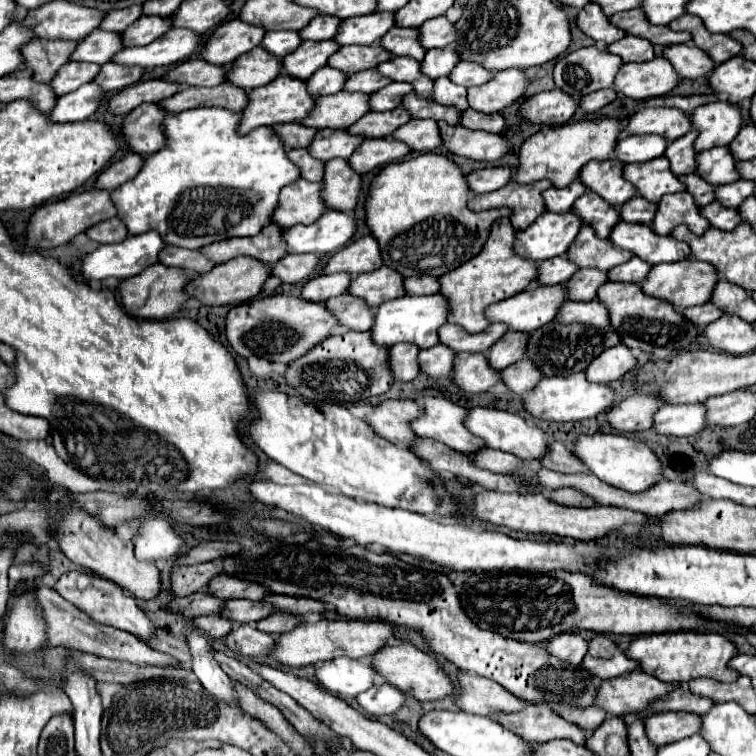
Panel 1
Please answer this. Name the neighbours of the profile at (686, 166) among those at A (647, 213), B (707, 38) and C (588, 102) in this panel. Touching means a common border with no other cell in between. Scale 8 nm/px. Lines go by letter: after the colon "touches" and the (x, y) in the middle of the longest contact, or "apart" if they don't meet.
A: apart
B: apart
C: apart

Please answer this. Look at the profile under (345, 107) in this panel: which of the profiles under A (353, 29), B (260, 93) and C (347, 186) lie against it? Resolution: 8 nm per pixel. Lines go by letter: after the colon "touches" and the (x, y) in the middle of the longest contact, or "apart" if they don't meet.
A: apart
B: touches (310, 111)
C: apart

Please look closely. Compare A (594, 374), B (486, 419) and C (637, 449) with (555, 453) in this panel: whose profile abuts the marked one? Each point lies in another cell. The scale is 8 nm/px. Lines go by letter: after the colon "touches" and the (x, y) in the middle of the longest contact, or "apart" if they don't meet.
A: apart
B: touches (547, 449)
C: touches (581, 461)

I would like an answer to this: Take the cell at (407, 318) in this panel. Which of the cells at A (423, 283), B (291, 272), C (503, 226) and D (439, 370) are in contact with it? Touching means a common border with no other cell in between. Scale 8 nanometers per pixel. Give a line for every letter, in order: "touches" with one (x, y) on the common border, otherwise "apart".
A: touches (421, 295)
B: apart
C: touches (447, 303)
D: touches (428, 347)

